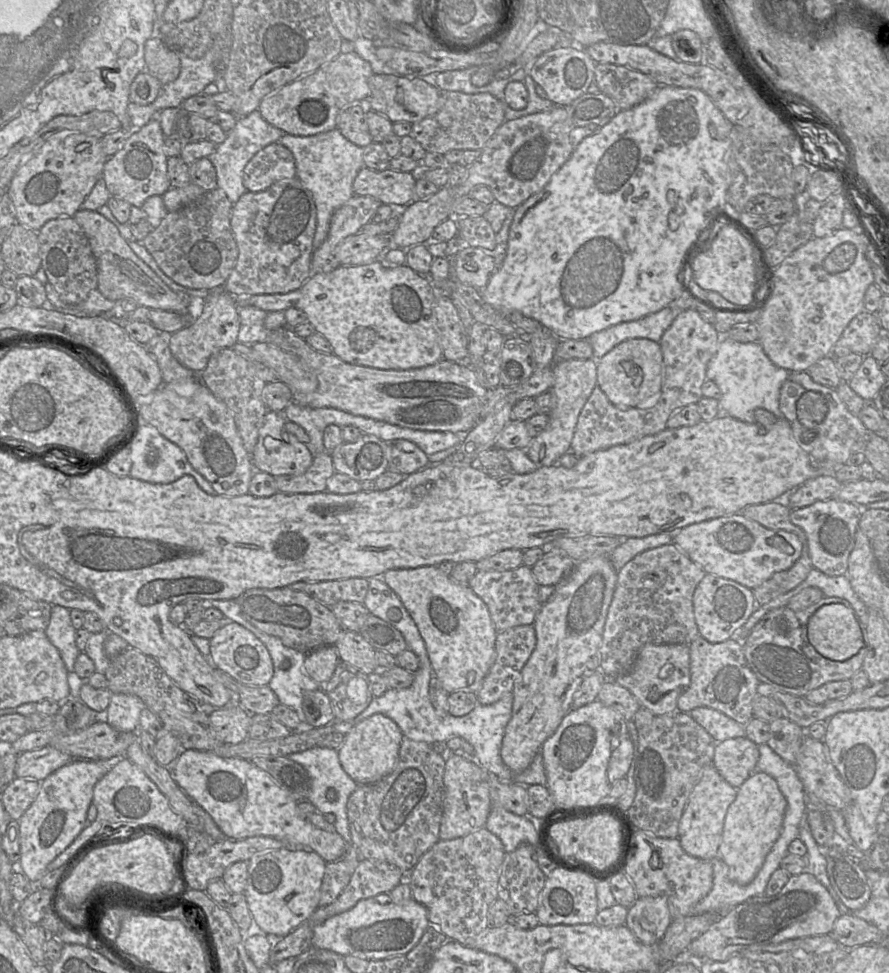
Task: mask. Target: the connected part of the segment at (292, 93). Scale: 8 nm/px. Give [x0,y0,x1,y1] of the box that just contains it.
[259,41,373,136]

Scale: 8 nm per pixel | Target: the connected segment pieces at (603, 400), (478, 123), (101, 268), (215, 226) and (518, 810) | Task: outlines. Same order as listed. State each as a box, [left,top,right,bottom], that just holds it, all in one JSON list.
[[571,309,723,457],[410,92,505,154],[73,209,190,313],[142,188,238,290],[439,753,529,840]]

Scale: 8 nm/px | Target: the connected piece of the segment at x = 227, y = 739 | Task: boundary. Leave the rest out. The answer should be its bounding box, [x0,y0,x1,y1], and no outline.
[209,702,251,744]

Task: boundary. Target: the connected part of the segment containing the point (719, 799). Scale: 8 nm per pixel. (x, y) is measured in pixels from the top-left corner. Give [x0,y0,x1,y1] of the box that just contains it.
[678,764,737,861]

